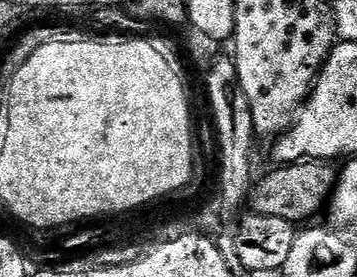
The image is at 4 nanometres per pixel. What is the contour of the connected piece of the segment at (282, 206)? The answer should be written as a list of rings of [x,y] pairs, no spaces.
[[[304,160],[294,164],[274,167],[267,177],[253,182],[248,198],[248,205],[253,212],[260,215],[273,215],[295,223],[309,222],[318,212],[323,212],[334,185],[338,182],[339,170],[333,169],[329,160]]]

